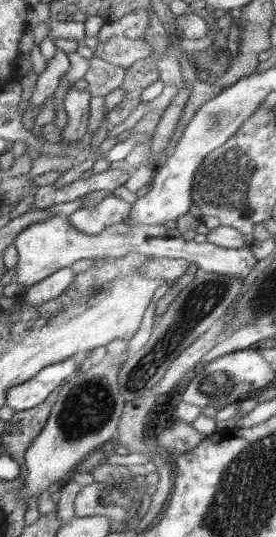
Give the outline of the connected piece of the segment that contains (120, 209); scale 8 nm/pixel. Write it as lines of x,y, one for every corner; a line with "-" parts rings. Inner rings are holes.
117,193
101,199
95,207
81,207
67,218
77,232
99,234
105,227
121,223
131,210
131,204
117,197

